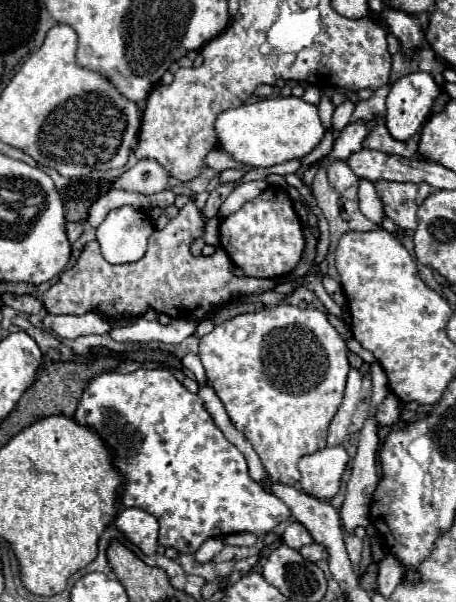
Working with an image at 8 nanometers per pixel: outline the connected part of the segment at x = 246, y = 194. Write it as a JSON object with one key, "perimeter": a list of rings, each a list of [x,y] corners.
{"perimeter":[[[249,181],[249,183],[241,183],[241,185],[225,199],[225,203],[221,205],[219,217],[223,219],[223,217],[235,213],[245,201],[255,199],[255,195],[259,195],[265,187],[267,187],[267,181]]]}

